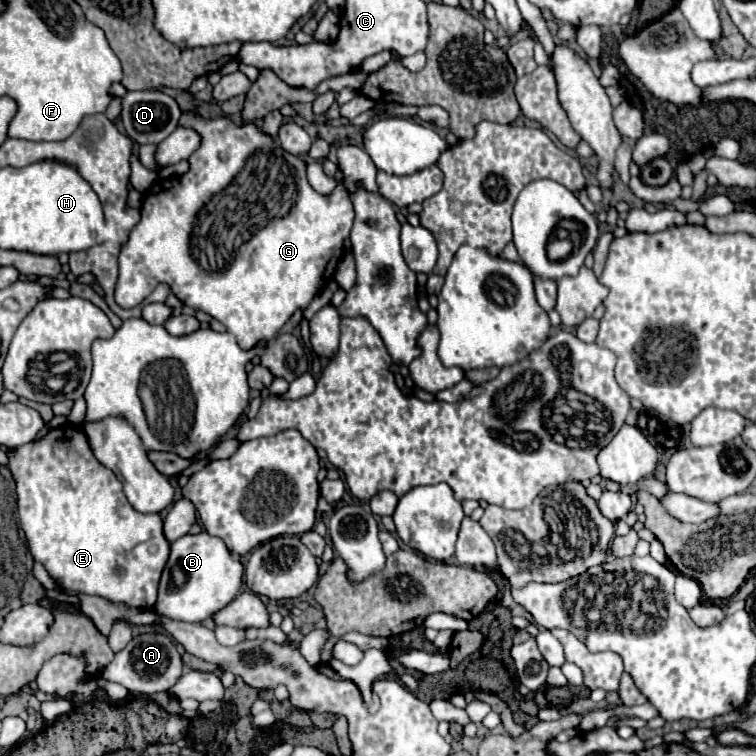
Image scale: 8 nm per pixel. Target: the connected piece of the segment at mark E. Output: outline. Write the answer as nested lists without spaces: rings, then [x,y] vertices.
[[[60,426],[48,430],[40,440],[6,450],[6,454],[8,468],[16,480],[18,516],[28,548],[34,560],[42,562],[48,574],[62,584],[66,594],[84,592],[142,610],[154,608],[158,580],[170,552],[170,544],[162,534],[162,518],[158,514],[142,514],[130,506],[122,482],[112,470],[96,460],[82,430]]]

